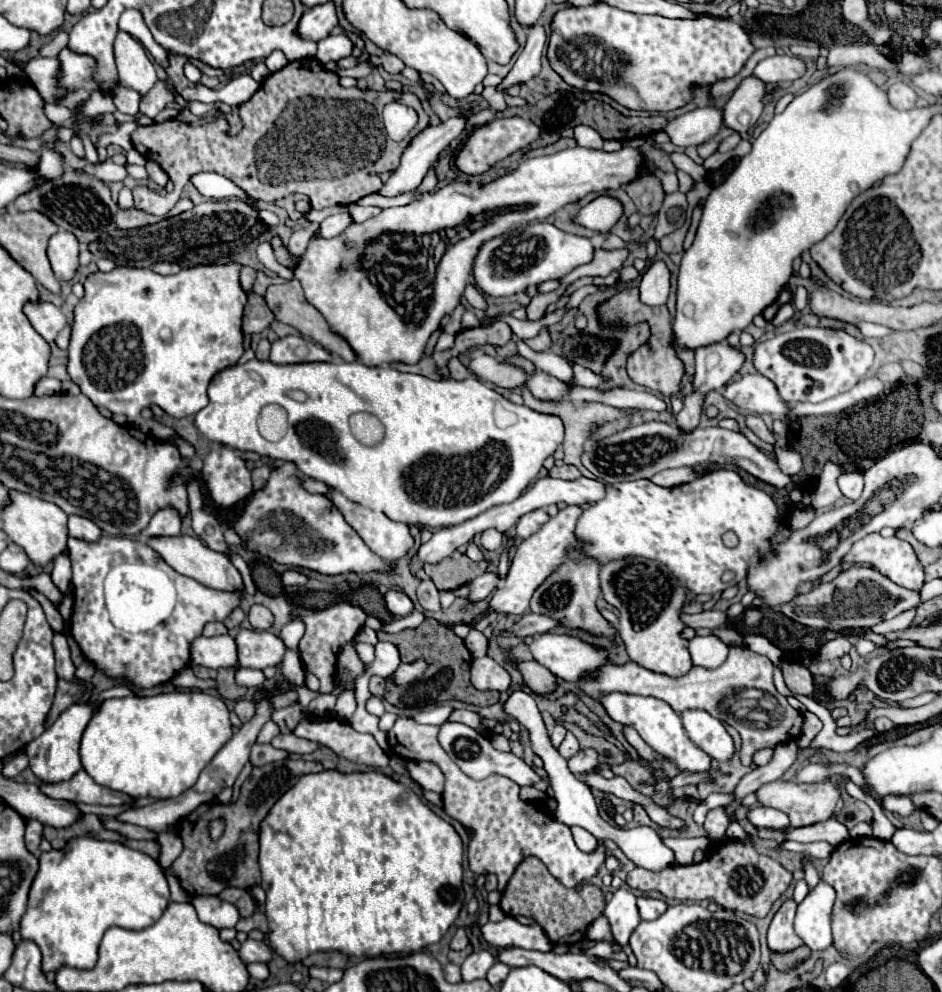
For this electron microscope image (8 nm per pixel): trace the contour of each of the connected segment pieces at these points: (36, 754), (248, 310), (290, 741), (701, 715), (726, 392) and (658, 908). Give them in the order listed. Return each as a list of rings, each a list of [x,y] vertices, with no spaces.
[[[114,686],[103,691],[92,704],[73,704],[69,706],[65,712],[59,714],[59,718],[45,728],[45,732],[35,738],[33,742],[27,744],[25,752],[29,758],[29,766],[33,770],[33,774],[43,780],[45,784],[57,784],[57,782],[65,782],[71,780],[79,770],[81,770],[81,760],[79,760],[79,742],[83,736],[83,730],[87,726],[87,722],[91,720],[91,710],[93,706],[101,704],[109,698],[121,698],[136,695],[132,690],[125,686]]]
[[[247,292],[247,304],[245,304],[245,314],[243,314],[243,330],[247,334],[261,332],[271,326],[275,320],[273,312],[267,308],[267,302],[263,296],[255,292]]]
[[[287,734],[285,740],[279,740],[279,748],[291,754],[307,754],[307,752],[315,752],[319,746],[315,742],[297,738],[295,734]]]
[[[687,710],[681,714],[683,728],[687,730],[687,736],[705,750],[713,760],[727,762],[735,754],[735,744],[725,726],[713,718],[709,712],[703,710]]]
[[[745,374],[737,378],[735,382],[723,388],[723,396],[735,406],[755,414],[767,412],[767,414],[785,416],[793,408],[793,404],[783,402],[779,398],[775,384],[769,378],[763,378],[761,374]]]
[[[637,898],[637,908],[639,908],[641,920],[655,920],[667,910],[667,904],[655,898]]]

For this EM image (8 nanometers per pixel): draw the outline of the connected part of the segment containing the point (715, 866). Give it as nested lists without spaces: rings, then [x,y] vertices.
[[[727,842],[713,846],[711,854],[699,864],[689,866],[673,864],[667,870],[659,872],[633,868],[627,874],[625,884],[641,892],[657,890],[669,900],[691,900],[691,902],[713,900],[725,910],[749,914],[753,918],[765,918],[775,900],[789,888],[791,880],[793,874],[787,868],[783,868],[777,860],[759,854],[755,850],[755,842]]]

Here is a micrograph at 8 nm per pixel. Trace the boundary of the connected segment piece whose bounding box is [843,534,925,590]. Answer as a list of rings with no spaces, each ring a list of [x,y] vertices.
[[[869,534],[851,546],[851,552],[843,558],[849,564],[873,566],[895,584],[921,590],[925,574],[909,542],[899,538],[883,538],[881,534]]]

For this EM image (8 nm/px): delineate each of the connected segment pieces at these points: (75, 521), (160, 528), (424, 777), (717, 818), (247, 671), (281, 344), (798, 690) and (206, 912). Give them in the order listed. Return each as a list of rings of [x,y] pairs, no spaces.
[[[69,516],[69,536],[85,540],[85,542],[97,542],[103,536],[103,532],[95,522],[91,522],[87,518]]]
[[[163,508],[159,510],[149,526],[141,532],[145,538],[153,538],[153,536],[179,536],[181,532],[181,518],[173,508]]]
[[[407,760],[407,768],[411,772],[411,778],[415,782],[419,782],[421,788],[431,790],[431,792],[437,792],[437,794],[443,792],[445,776],[439,770],[439,766],[431,764],[431,762],[411,762],[411,760]]]
[[[715,808],[715,810],[709,810],[707,818],[705,818],[705,824],[703,828],[707,830],[707,838],[713,840],[713,842],[719,842],[725,838],[725,828],[729,826],[731,818],[723,812],[723,808]]]
[[[237,668],[235,670],[235,682],[239,686],[245,686],[245,688],[257,688],[265,682],[265,676],[261,670],[251,670],[251,668]]]
[[[285,336],[285,338],[279,338],[271,344],[271,354],[269,354],[271,362],[273,364],[301,364],[301,362],[331,362],[333,356],[301,338],[301,336]]]
[[[783,662],[783,664],[781,664],[781,670],[783,670],[785,684],[787,684],[787,688],[789,688],[793,694],[803,694],[803,696],[813,696],[813,694],[815,694],[813,676],[811,676],[811,672],[809,672],[805,666]]]
[[[195,896],[191,902],[199,914],[201,922],[207,922],[215,928],[235,928],[239,912],[231,902],[223,902],[217,896]]]

